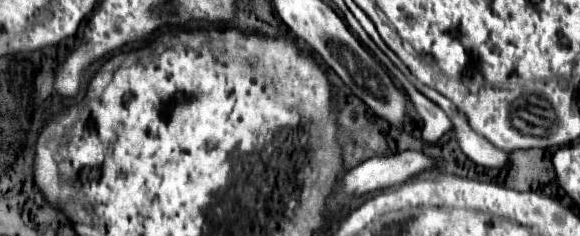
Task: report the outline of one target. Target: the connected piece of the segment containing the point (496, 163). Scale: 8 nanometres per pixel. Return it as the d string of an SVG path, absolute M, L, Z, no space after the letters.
M419 85L417 89L419 89L423 95L427 95L431 101L435 101L435 103L449 115L449 119L453 121L453 127L455 127L455 131L457 131L459 145L461 145L463 153L465 153L471 161L475 161L475 163L481 165L481 167L491 167L491 169L503 167L503 165L507 163L509 153L497 149L497 147L491 145L485 137L481 137L477 131L473 131L471 125L469 125L469 121L467 121L467 117L465 117L447 97L443 97L439 91L435 91L435 89L427 87L427 85Z

